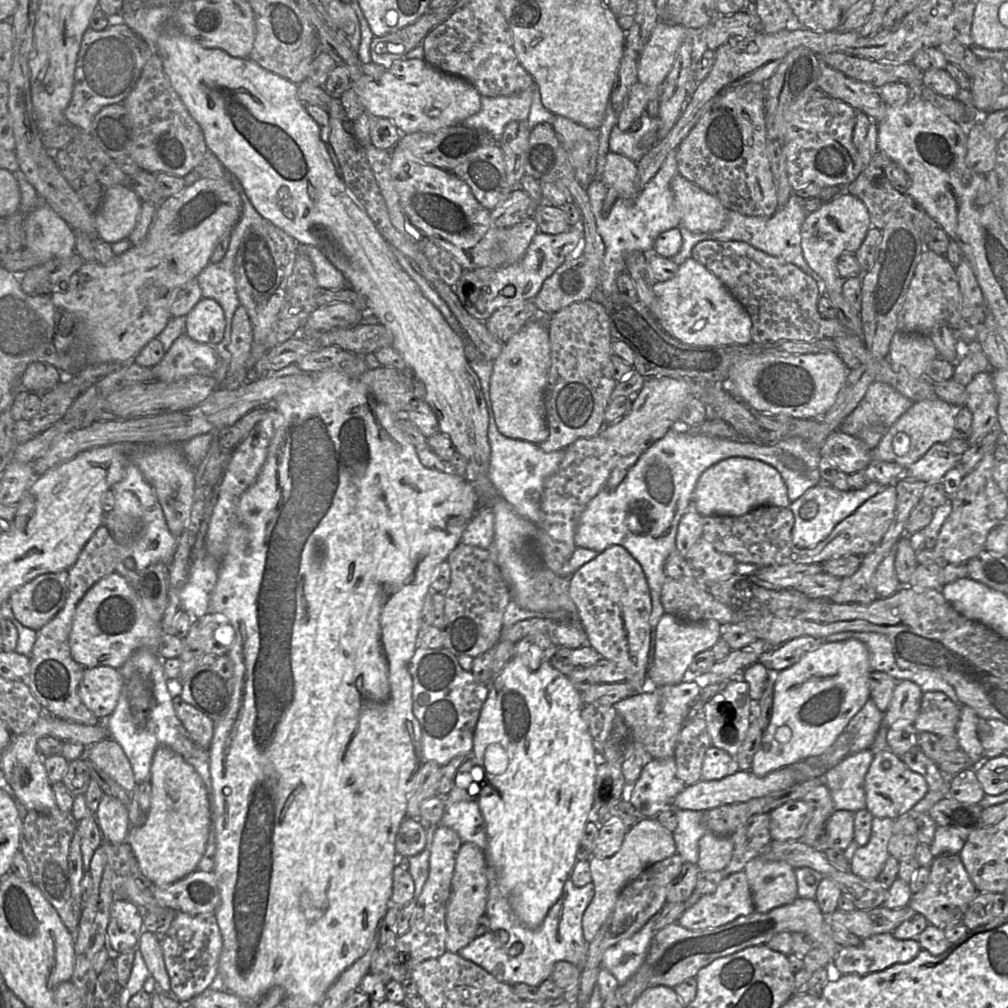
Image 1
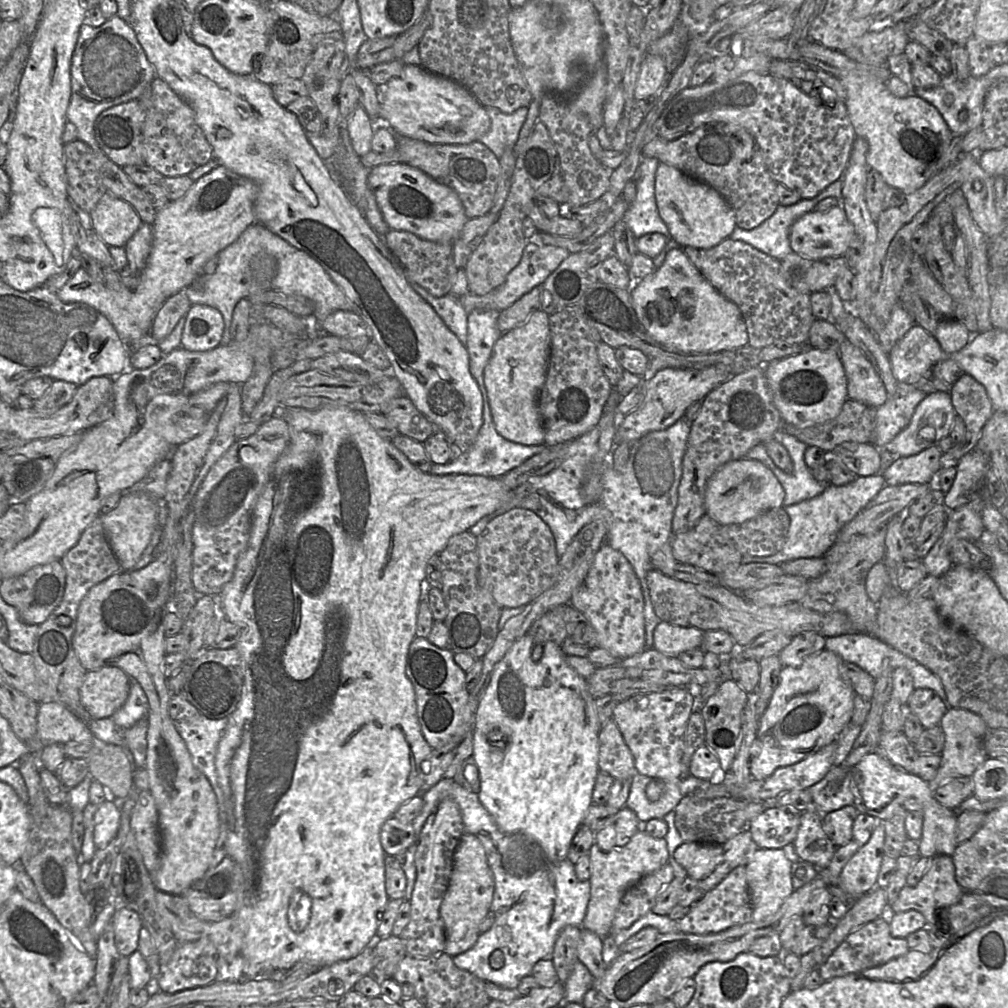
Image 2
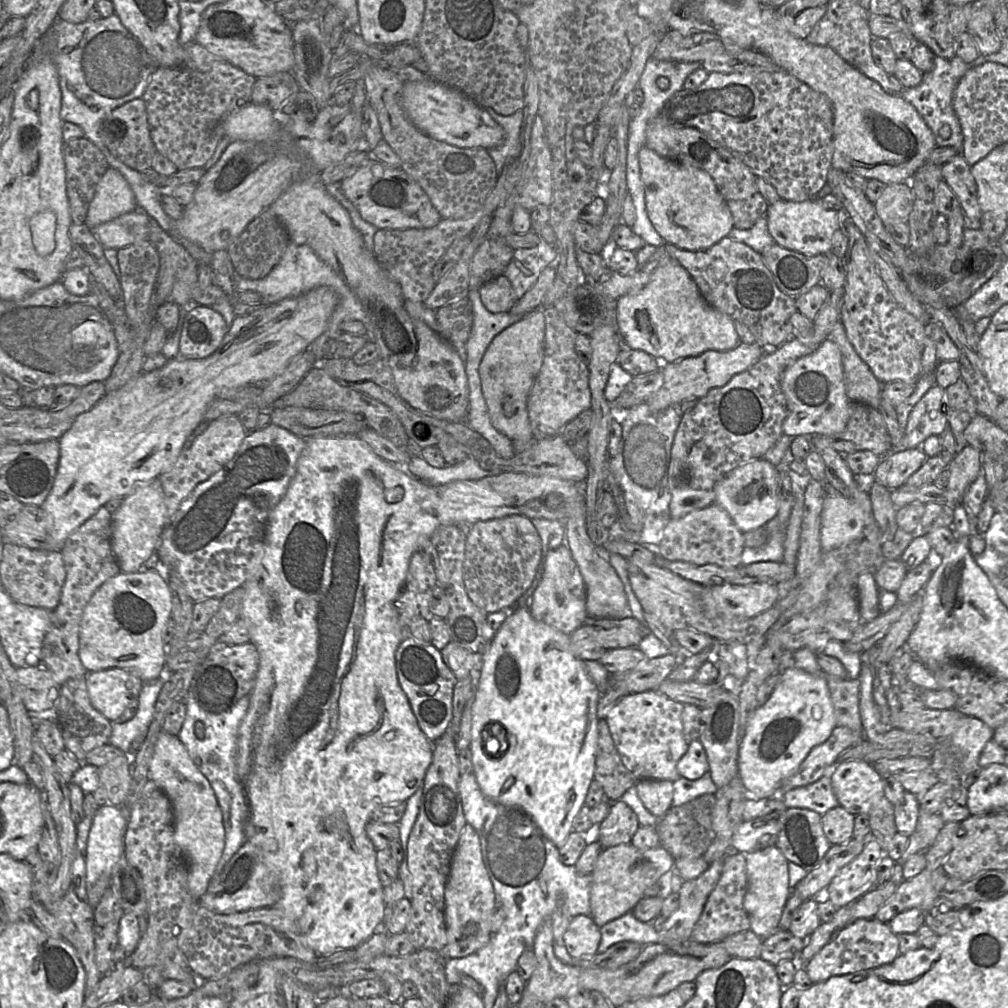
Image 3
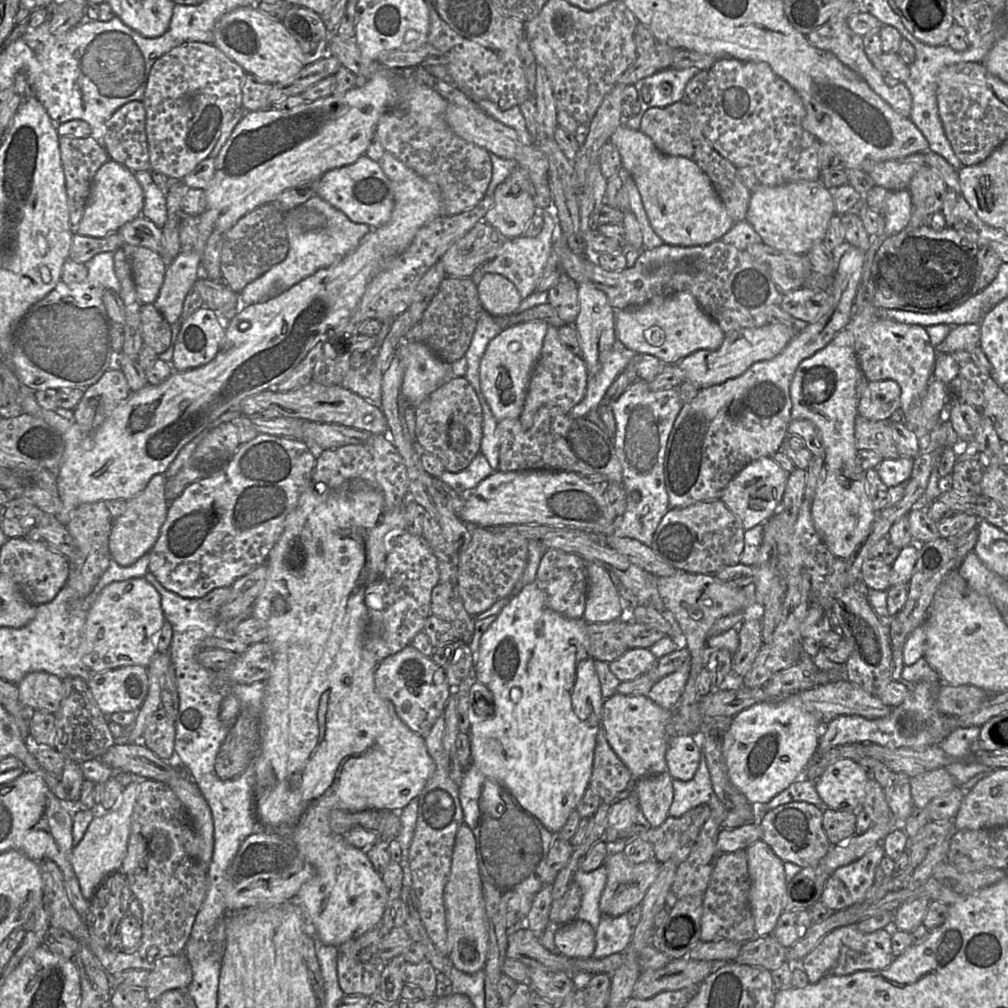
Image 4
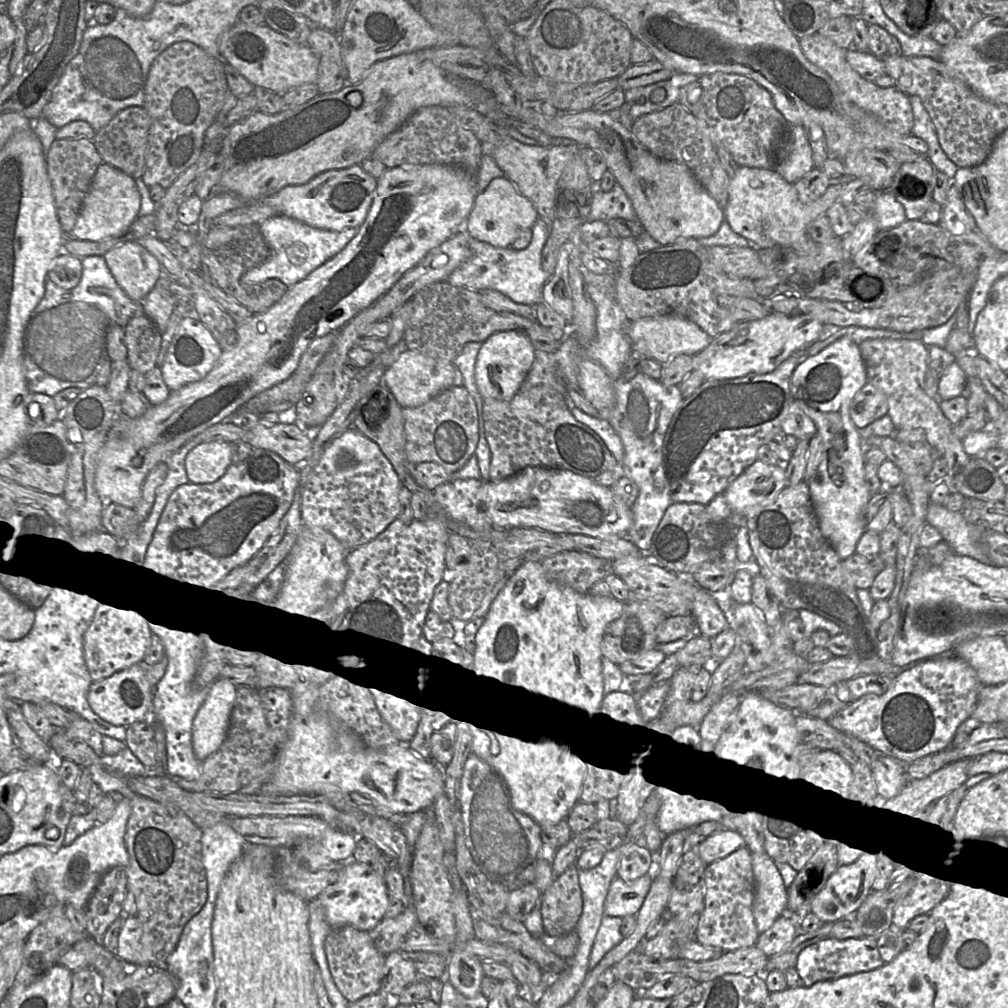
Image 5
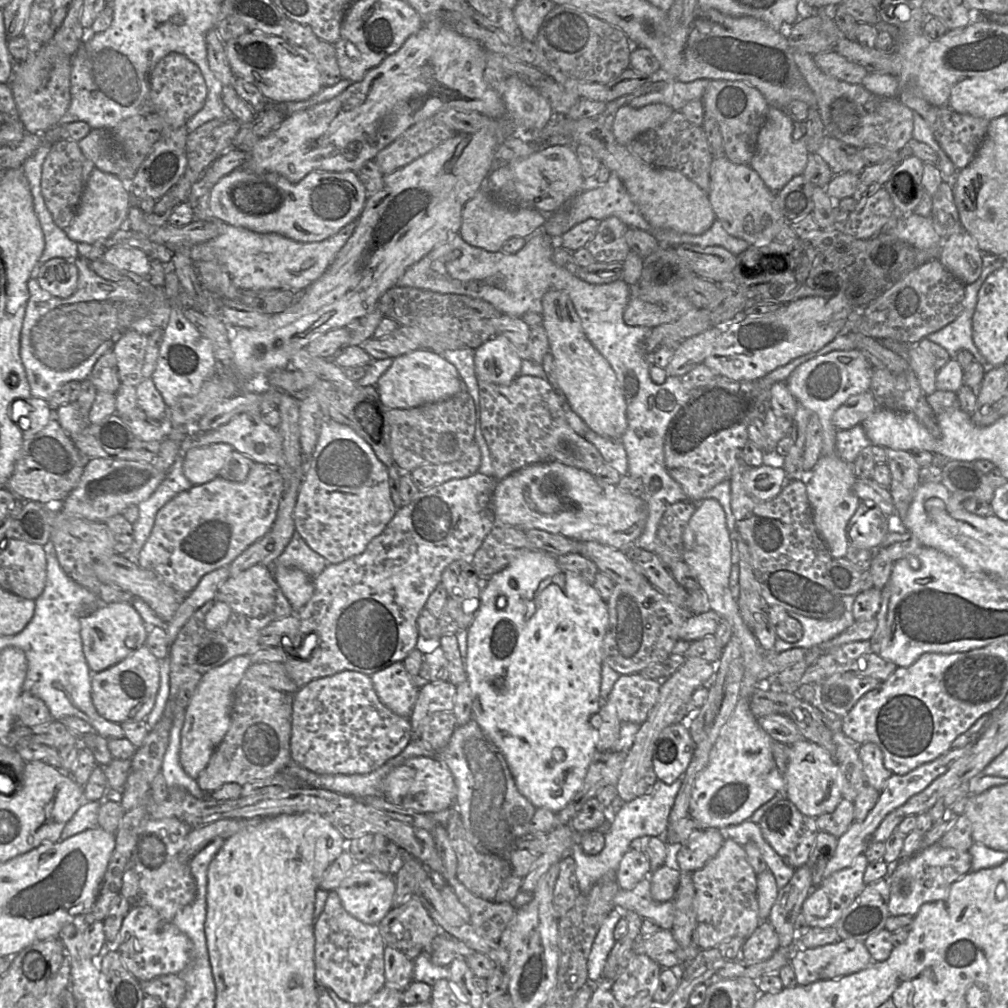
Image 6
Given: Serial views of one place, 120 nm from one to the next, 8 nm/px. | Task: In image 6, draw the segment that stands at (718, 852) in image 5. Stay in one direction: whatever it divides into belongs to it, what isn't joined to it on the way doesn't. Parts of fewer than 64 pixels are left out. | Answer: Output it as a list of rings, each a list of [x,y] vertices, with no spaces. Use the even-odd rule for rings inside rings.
[[[699,829],[676,848],[676,861],[681,872],[693,873],[703,868],[720,850],[725,838],[719,829]]]

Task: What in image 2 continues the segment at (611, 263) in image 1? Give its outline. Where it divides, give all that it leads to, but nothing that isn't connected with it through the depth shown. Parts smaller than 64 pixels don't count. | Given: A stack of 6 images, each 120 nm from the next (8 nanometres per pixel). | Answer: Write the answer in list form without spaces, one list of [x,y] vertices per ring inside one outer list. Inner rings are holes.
[[[643,155],[633,177],[636,181],[636,200],[623,216],[635,238],[661,233],[670,238],[669,230],[659,215],[655,198],[655,174],[660,161]]]

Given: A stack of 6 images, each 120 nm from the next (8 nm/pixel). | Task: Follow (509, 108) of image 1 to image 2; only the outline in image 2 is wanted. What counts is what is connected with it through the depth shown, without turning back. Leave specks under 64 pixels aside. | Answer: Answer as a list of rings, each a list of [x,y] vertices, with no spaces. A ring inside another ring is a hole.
[[[492,106],[485,107],[485,110],[489,115],[491,125],[479,141],[500,159],[507,148],[516,145],[528,114],[528,107],[521,107],[509,114]]]

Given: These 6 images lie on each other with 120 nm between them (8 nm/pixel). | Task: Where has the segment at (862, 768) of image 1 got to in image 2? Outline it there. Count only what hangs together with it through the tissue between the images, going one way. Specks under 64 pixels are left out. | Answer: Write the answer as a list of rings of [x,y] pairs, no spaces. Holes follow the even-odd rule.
[[[833,765],[822,780],[807,788],[812,796],[813,812],[817,813],[822,819],[830,812],[853,805],[854,796],[850,789],[850,781],[850,772],[846,774],[846,770],[841,765]],[[842,779],[843,782],[836,788],[832,781],[840,782]]]

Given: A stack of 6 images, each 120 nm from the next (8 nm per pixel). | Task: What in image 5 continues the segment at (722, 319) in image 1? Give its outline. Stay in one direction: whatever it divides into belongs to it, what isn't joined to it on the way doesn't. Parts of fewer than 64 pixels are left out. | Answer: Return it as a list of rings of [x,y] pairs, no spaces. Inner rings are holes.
[[[676,315],[646,317],[629,322],[627,336],[633,347],[637,347],[647,358],[663,365],[677,355],[695,355],[703,351],[713,339],[694,322]]]

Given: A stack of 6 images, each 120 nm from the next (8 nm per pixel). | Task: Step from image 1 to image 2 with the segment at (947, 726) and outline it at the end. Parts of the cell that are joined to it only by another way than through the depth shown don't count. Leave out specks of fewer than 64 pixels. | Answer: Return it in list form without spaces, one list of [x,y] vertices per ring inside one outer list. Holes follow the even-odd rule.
[[[914,689],[907,705],[925,729],[939,726],[948,710],[948,705],[931,689]]]

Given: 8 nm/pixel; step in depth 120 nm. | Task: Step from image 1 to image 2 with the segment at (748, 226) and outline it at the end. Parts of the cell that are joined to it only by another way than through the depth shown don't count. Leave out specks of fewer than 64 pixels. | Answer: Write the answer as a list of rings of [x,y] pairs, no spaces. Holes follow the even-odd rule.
[[[843,177],[834,181],[817,196],[811,199],[801,199],[790,206],[779,205],[767,220],[752,230],[735,227],[730,239],[740,240],[778,260],[784,259],[793,252],[789,234],[792,225],[803,215],[814,210],[824,198],[833,197],[839,201],[842,198]]]

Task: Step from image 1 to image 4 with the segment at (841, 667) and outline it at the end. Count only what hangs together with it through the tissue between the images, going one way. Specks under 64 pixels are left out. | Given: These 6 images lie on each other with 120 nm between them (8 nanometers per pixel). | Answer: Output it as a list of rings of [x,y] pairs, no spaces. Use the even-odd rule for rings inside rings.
[[[790,695],[780,702],[757,703],[741,711],[740,713],[732,717],[732,724],[725,740],[726,765],[731,783],[745,795],[745,797],[751,804],[767,804],[772,798],[788,788],[798,778],[802,776],[804,777],[804,771],[806,770],[811,758],[817,751],[820,737],[823,734],[823,727],[825,727],[826,725],[827,724],[825,723],[819,722],[805,708],[799,697],[796,695]]]

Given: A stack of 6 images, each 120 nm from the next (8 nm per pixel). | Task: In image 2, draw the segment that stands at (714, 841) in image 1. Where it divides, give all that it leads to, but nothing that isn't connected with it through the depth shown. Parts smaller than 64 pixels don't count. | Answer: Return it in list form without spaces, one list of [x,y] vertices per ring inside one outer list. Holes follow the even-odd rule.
[[[695,842],[683,843],[674,853],[676,862],[686,870],[687,876],[698,881],[713,872],[722,855],[722,845]]]

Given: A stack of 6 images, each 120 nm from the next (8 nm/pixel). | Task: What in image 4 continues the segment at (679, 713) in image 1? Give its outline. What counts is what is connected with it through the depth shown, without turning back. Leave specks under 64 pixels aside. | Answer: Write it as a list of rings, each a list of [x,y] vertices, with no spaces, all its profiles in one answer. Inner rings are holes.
[[[615,693],[603,701],[602,726],[606,739],[630,770],[634,780],[660,774],[667,771],[666,751],[669,737],[667,724],[671,722],[674,710],[666,710],[648,696],[629,696]]]

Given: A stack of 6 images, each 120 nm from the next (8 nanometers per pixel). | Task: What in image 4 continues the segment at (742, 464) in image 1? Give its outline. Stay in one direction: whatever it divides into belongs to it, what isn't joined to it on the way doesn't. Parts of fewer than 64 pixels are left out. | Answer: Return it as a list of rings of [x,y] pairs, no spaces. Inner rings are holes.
[[[761,457],[747,464],[724,488],[721,500],[740,520],[744,530],[768,521],[781,506],[788,472],[772,457]]]

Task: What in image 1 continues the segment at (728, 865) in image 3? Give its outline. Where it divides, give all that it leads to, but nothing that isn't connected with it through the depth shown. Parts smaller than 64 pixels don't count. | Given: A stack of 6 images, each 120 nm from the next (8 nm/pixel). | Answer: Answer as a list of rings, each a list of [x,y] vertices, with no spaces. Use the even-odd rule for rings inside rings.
[[[744,870],[726,876],[712,893],[686,909],[677,923],[688,930],[713,929],[755,912]]]

